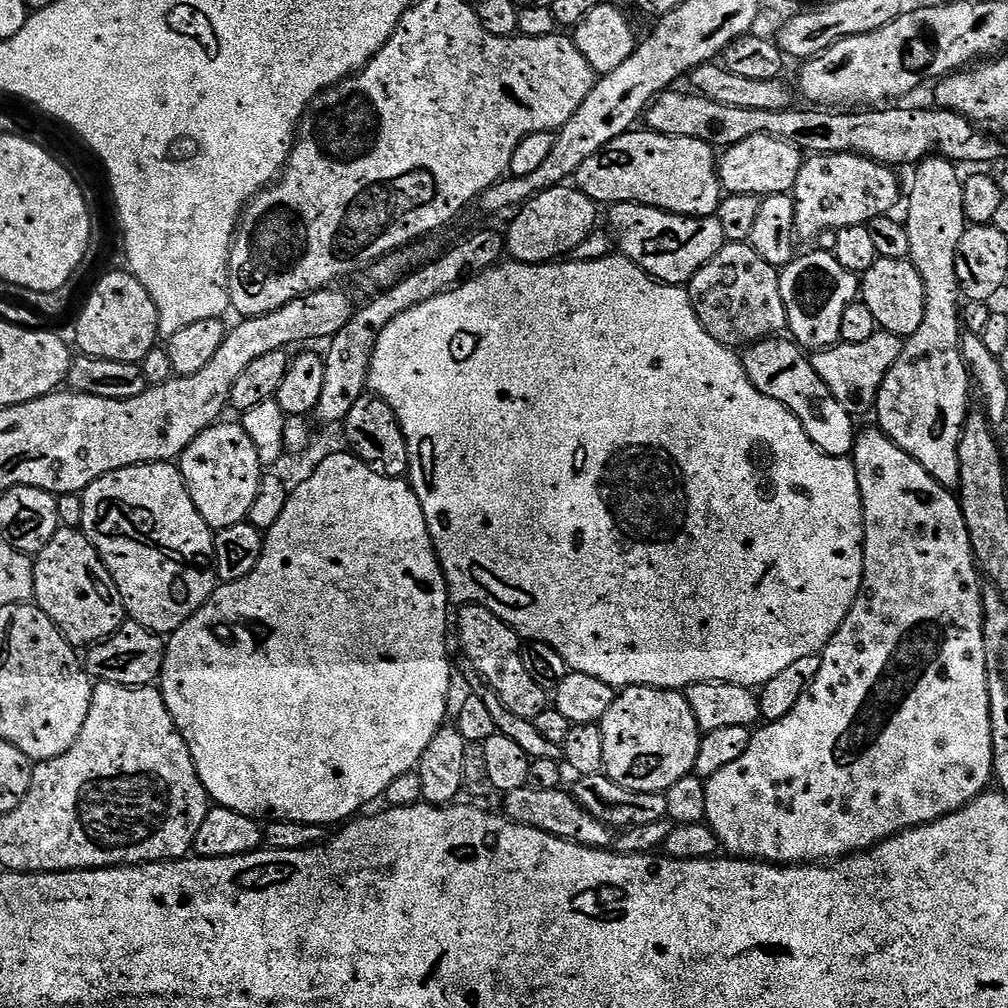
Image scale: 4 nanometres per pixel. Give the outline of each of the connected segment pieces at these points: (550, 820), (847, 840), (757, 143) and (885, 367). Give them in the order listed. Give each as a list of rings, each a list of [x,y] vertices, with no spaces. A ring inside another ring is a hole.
[[[527,786],[518,790],[510,790],[503,797],[503,815],[516,824],[525,824],[531,828],[542,830],[551,836],[581,844],[587,848],[611,849],[616,843],[617,833],[608,824],[595,820],[576,799],[571,791],[564,792],[560,788],[552,790],[534,790]]]
[[[935,481],[934,486],[930,488],[930,494],[922,500],[922,506],[866,506],[864,508],[864,577],[862,578],[862,586],[860,592],[856,596],[854,606],[850,610],[850,614],[846,614],[846,618],[842,622],[842,626],[830,638],[830,642],[824,648],[820,656],[820,669],[818,670],[818,678],[814,678],[814,682],[810,682],[810,686],[806,690],[806,694],[802,694],[802,698],[798,698],[798,703],[794,705],[794,710],[790,710],[790,714],[786,714],[786,718],[778,718],[771,722],[765,723],[764,728],[757,727],[752,732],[750,738],[750,746],[746,746],[746,754],[742,754],[742,758],[738,758],[738,762],[730,762],[730,766],[722,766],[722,770],[718,770],[718,774],[707,777],[704,789],[706,790],[706,814],[704,819],[712,833],[716,835],[717,841],[722,845],[729,857],[739,858],[742,860],[755,860],[757,862],[767,862],[769,864],[778,864],[787,866],[790,864],[803,864],[805,862],[836,862],[841,858],[853,855],[859,849],[867,850],[875,848],[876,845],[882,843],[887,837],[898,833],[898,820],[906,820],[906,822],[914,822],[920,820],[926,824],[932,824],[935,820],[940,820],[943,816],[949,816],[952,812],[964,808],[972,800],[980,795],[976,789],[976,736],[992,736],[992,711],[990,710],[990,690],[988,689],[988,671],[986,670],[986,646],[984,645],[984,636],[976,636],[976,640],[972,640],[972,644],[964,644],[964,648],[960,648],[960,640],[952,640],[952,636],[956,636],[956,632],[952,632],[952,624],[948,624],[948,612],[952,612],[952,608],[948,608],[948,600],[952,600],[952,596],[944,596],[944,592],[982,592],[982,573],[976,563],[976,556],[966,539],[966,522],[964,515],[960,509],[959,499],[949,489],[943,488],[939,482]],[[882,818],[882,824],[872,824],[876,820]],[[862,832],[862,838],[857,845],[852,839]]]
[[[755,136],[723,149],[718,160],[720,187],[731,195],[782,196],[791,193],[800,174],[802,153],[773,136]]]
[[[884,332],[874,340],[866,342],[843,342],[834,348],[823,349],[811,357],[814,370],[822,382],[838,398],[839,404],[854,418],[861,418],[873,411],[876,406],[876,395],[886,378],[888,371],[898,362],[898,354],[904,348],[904,340],[899,336]],[[876,344],[876,348],[872,348]]]

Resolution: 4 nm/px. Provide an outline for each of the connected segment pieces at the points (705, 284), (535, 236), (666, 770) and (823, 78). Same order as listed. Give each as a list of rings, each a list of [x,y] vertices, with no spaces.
[[[728,242],[710,262],[706,262],[694,273],[687,285],[688,296],[692,300],[694,310],[698,314],[698,322],[722,346],[733,350],[743,350],[759,340],[776,338],[787,329],[786,306],[782,302],[782,290],[780,289],[780,274],[778,269],[770,266],[760,257],[751,243]]]
[[[575,187],[547,188],[519,209],[520,217],[506,232],[507,255],[522,264],[543,264],[567,257],[597,227],[596,211],[594,201]]]
[[[664,686],[646,688],[625,688],[617,695],[616,701],[606,710],[598,723],[602,730],[602,754],[604,772],[615,784],[635,792],[667,793],[678,778],[686,778],[693,773],[698,758],[698,746],[702,735],[694,710],[690,710],[687,695],[680,690],[667,692]]]
[[[899,23],[887,24],[870,34],[858,34],[837,44],[831,44],[820,55],[805,60],[800,68],[800,92],[812,106],[876,106],[888,96],[892,80],[888,68],[896,72],[896,88],[908,92],[920,84],[921,76],[927,73],[928,63],[920,59],[913,62],[910,57],[916,48],[908,32]]]

